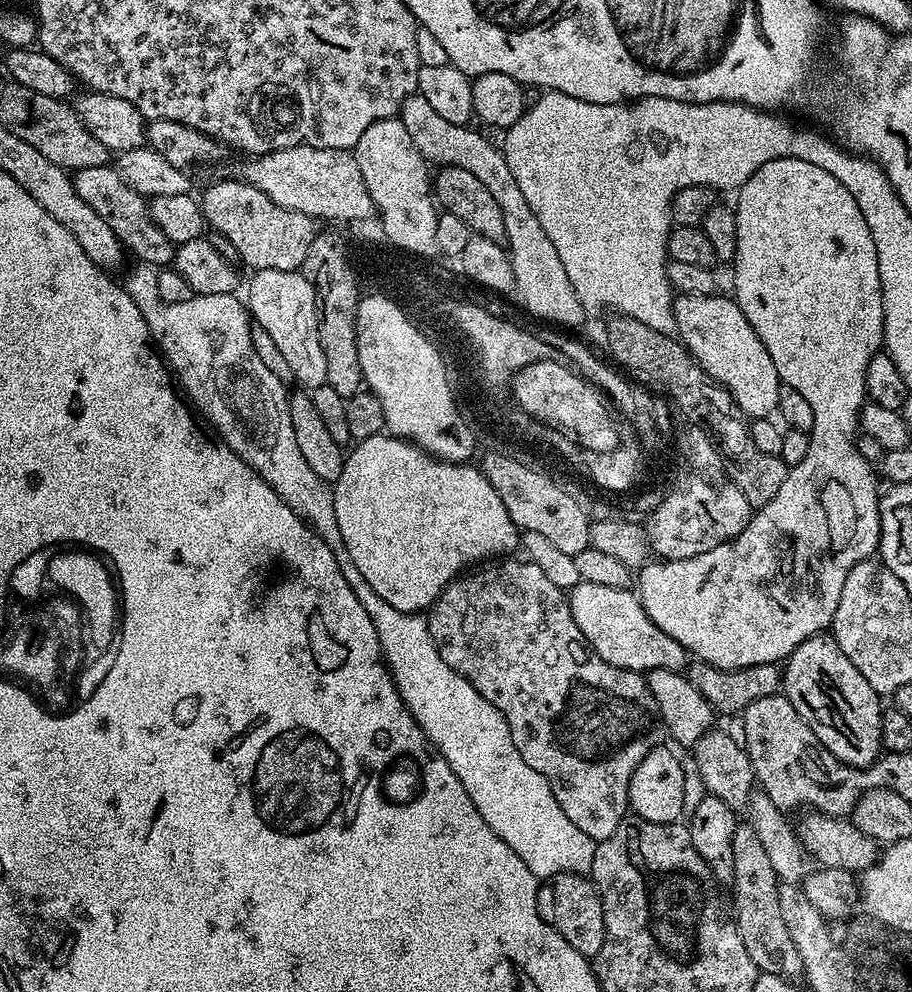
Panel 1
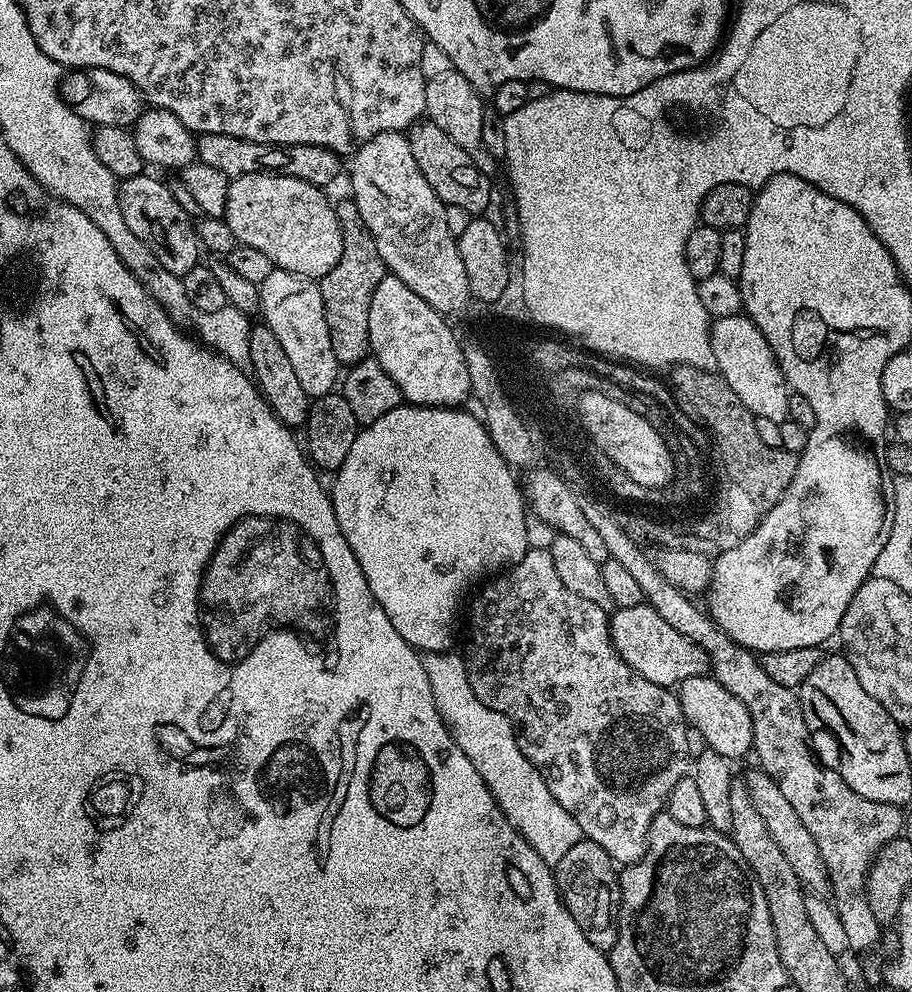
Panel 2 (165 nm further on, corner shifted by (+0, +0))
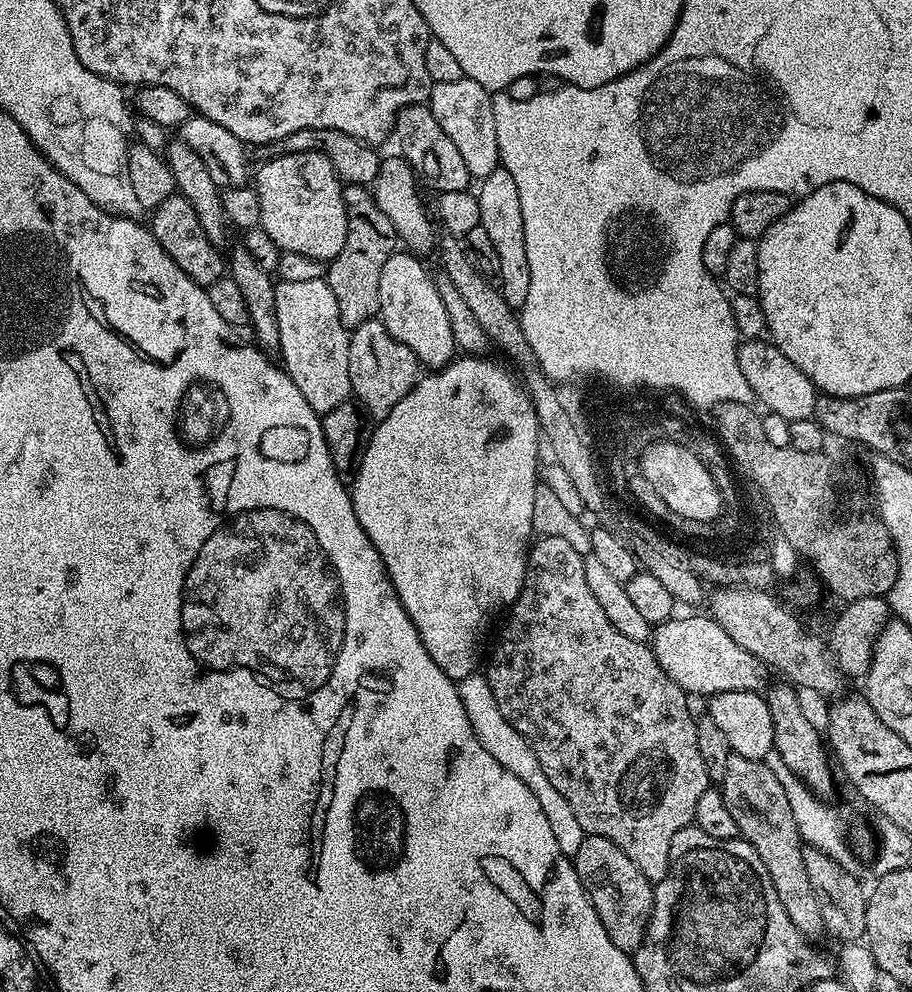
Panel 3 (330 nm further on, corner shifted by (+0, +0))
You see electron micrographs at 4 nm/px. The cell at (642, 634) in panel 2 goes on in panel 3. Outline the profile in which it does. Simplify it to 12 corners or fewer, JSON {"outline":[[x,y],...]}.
{"outline":[[711,615],[651,629],[658,666],[685,693],[760,692],[767,664]]}

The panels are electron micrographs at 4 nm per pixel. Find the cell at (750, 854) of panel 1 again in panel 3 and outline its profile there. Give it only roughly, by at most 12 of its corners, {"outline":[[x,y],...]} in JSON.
{"outline":[[729,754],[718,784],[740,836],[806,938],[825,930],[786,790]]}

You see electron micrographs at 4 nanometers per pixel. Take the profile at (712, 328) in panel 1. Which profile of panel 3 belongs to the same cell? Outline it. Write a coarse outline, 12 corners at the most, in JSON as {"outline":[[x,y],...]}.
{"outline":[[775,344],[738,350],[750,390],[788,421],[813,419],[817,388]]}

